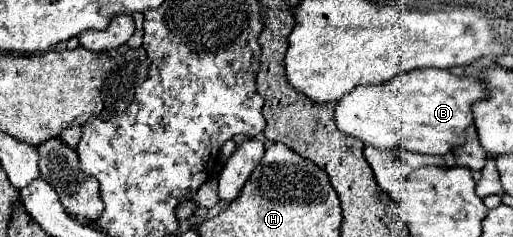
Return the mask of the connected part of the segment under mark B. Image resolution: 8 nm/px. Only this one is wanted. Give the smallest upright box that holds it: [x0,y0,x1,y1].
[335,69,489,155]

